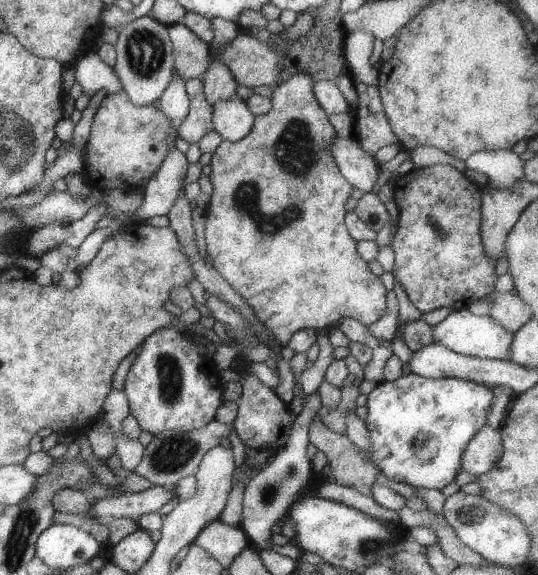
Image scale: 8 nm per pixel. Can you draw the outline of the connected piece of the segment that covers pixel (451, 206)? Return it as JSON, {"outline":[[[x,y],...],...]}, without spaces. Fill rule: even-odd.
{"outline":[[[444,165],[415,167],[408,174],[400,175],[392,185],[393,199],[399,210],[396,233],[391,248],[395,254],[392,273],[400,281],[400,290],[407,291],[417,314],[448,306],[452,310],[469,306],[496,289],[496,261],[487,255],[482,244],[483,196],[476,183],[457,168]]]}

